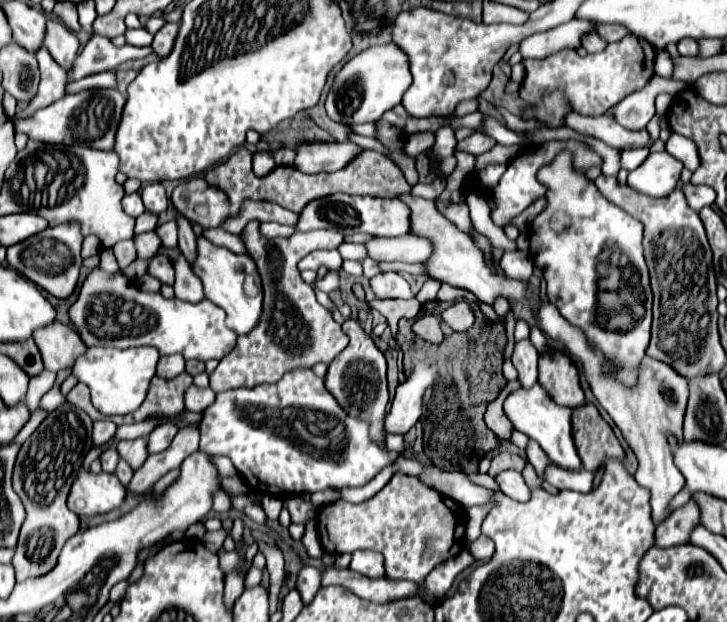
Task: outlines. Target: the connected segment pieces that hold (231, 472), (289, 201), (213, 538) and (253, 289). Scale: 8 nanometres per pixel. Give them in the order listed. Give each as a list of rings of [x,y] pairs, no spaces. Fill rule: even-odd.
[[[213,456],[212,462],[216,464],[216,468],[218,468],[218,472],[221,477],[234,476],[238,474],[237,470],[228,457]]]
[[[246,148],[236,150],[222,164],[212,166],[206,172],[206,182],[222,188],[232,202],[232,216],[238,214],[242,200],[270,200],[292,212],[300,212],[312,198],[324,198],[328,194],[344,192],[344,194],[370,194],[370,196],[388,196],[396,198],[400,192],[410,192],[410,186],[400,172],[400,168],[380,152],[362,150],[354,160],[350,160],[342,170],[336,172],[320,172],[320,174],[304,174],[294,166],[278,166],[274,172],[258,178],[250,168],[250,152]],[[210,170],[216,170],[210,174]]]
[[[223,528],[213,532],[207,531],[202,542],[211,552],[217,553],[221,549],[226,536],[227,533]]]
[[[204,236],[196,238],[196,246],[198,254],[192,262],[192,272],[200,278],[204,296],[226,312],[226,324],[230,330],[236,334],[248,334],[248,330],[252,330],[260,320],[262,310],[262,286],[252,258],[248,254],[234,254],[224,246],[216,246]]]

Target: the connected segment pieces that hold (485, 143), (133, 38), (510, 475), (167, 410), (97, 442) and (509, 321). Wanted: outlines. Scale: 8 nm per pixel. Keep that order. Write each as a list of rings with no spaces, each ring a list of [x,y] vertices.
[[[474,132],[474,134],[472,134],[472,136],[468,136],[466,140],[458,142],[456,150],[464,150],[464,152],[470,152],[470,154],[478,156],[478,154],[484,154],[486,150],[490,150],[494,144],[496,144],[496,140],[494,140],[494,138],[490,138],[490,136],[486,136],[486,134],[482,134],[482,132]]]
[[[126,28],[124,38],[126,38],[126,44],[132,44],[132,46],[150,46],[154,34],[150,34],[146,28],[138,28],[138,30]]]
[[[504,470],[494,480],[496,480],[500,492],[504,492],[506,496],[510,496],[512,500],[526,502],[530,498],[530,488],[526,486],[526,482],[524,482],[524,478],[522,478],[520,472],[516,472],[516,470]]]
[[[182,372],[180,376],[172,380],[164,380],[154,376],[150,382],[150,390],[142,406],[126,416],[112,416],[116,424],[132,424],[132,422],[142,422],[144,418],[152,414],[162,414],[162,416],[172,416],[184,410],[184,392],[192,384],[192,376]]]
[[[100,420],[93,423],[92,448],[100,446],[110,440],[116,432],[117,425],[110,420]]]
[[[512,306],[507,316],[505,317],[505,320],[506,320],[505,329],[507,335],[507,344],[504,351],[504,359],[503,359],[504,361],[511,358],[515,344],[514,329],[516,325],[516,320],[514,319],[513,316]]]

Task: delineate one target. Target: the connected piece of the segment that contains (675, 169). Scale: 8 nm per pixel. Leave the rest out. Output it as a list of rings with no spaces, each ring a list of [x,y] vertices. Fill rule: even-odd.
[[[650,152],[644,164],[628,174],[628,184],[642,194],[662,198],[676,188],[682,168],[682,162],[668,152]]]

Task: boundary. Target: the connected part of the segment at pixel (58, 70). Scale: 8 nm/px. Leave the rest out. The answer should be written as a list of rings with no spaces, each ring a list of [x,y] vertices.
[[[40,46],[36,50],[36,60],[40,64],[40,86],[38,86],[36,96],[28,104],[32,112],[46,108],[52,102],[60,100],[64,96],[64,88],[68,84],[68,72],[50,58],[50,52],[44,46]]]

